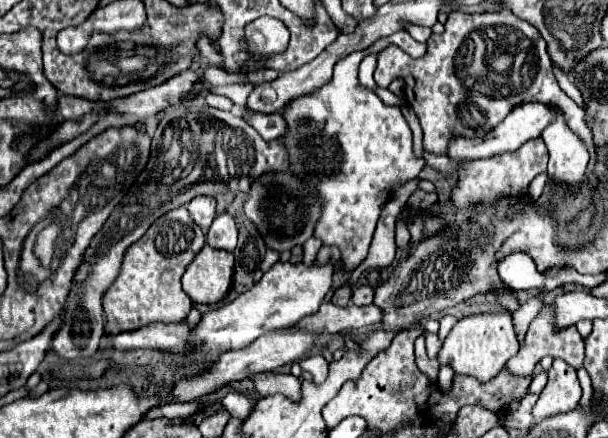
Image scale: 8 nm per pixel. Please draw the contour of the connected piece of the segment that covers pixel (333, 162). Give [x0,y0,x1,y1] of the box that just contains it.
[282,31,426,269]

